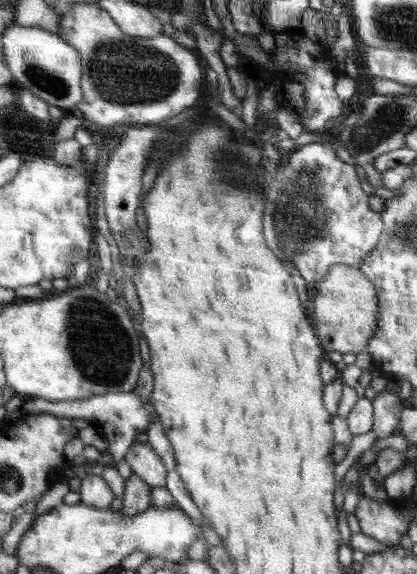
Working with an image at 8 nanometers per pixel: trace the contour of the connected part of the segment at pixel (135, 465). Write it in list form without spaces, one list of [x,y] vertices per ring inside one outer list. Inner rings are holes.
[[[135,441],[126,452],[125,459],[133,473],[148,485],[166,486],[166,468],[149,442]]]

